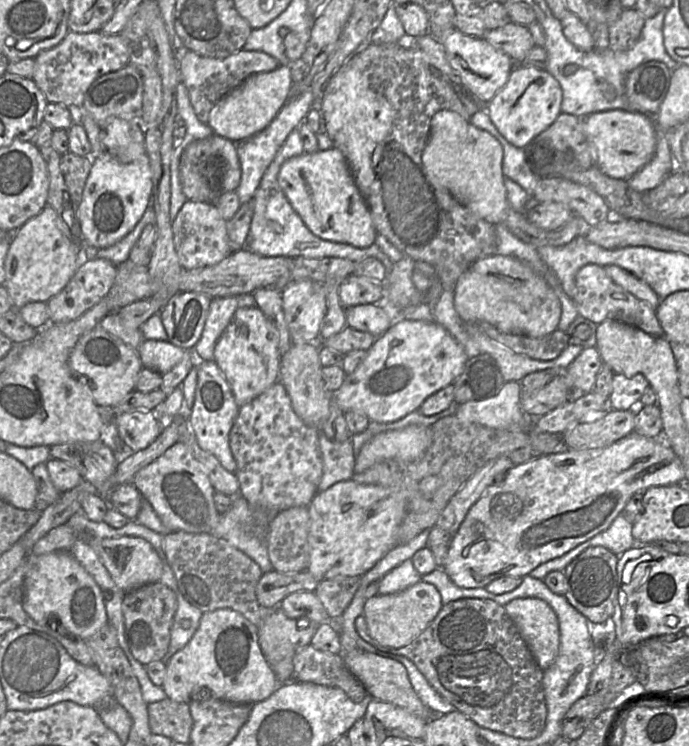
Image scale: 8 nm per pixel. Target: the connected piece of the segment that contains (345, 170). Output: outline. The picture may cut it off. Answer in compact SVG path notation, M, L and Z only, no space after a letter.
M338 148L287 159L280 168L278 183L295 212L316 236L357 248L367 248L375 242L378 232L370 210Z

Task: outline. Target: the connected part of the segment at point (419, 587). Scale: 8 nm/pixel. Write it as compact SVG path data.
M423 581L390 595L375 595L365 600L363 616L370 637L384 647L400 648L412 642L434 620L443 604L435 586Z

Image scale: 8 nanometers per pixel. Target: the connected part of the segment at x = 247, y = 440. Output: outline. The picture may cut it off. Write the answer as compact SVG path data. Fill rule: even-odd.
M280 381L240 407L229 434L230 449L237 463L235 475L239 482L239 495L251 508L267 508L281 512L293 507L308 507L317 493L323 474L320 434L318 429L307 426L297 416Z

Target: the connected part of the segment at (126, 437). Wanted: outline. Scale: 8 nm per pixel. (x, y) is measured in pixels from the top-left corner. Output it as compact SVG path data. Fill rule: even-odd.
M132 411L115 419L121 445L137 452L147 448L161 433L163 424L154 411Z

